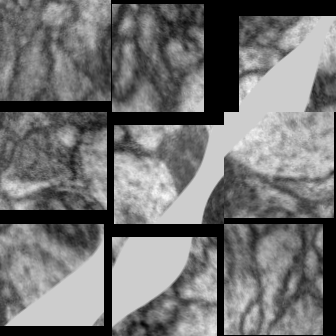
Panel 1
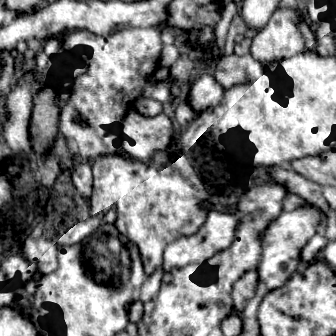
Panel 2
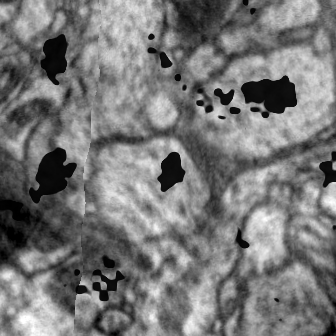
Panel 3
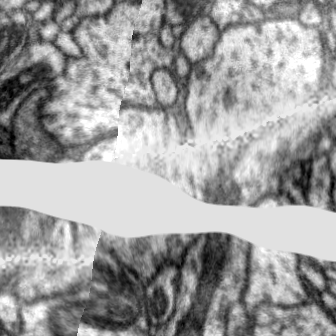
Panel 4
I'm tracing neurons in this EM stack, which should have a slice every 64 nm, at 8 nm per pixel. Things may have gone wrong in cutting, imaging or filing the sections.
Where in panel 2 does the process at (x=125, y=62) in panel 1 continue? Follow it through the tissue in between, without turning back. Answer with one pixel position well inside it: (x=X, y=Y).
(x=163, y=91)

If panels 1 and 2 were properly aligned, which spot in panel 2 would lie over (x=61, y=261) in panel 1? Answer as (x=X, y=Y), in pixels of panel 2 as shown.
(x=100, y=299)

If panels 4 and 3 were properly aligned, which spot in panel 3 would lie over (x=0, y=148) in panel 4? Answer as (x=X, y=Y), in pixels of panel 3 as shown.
(x=11, y=178)

